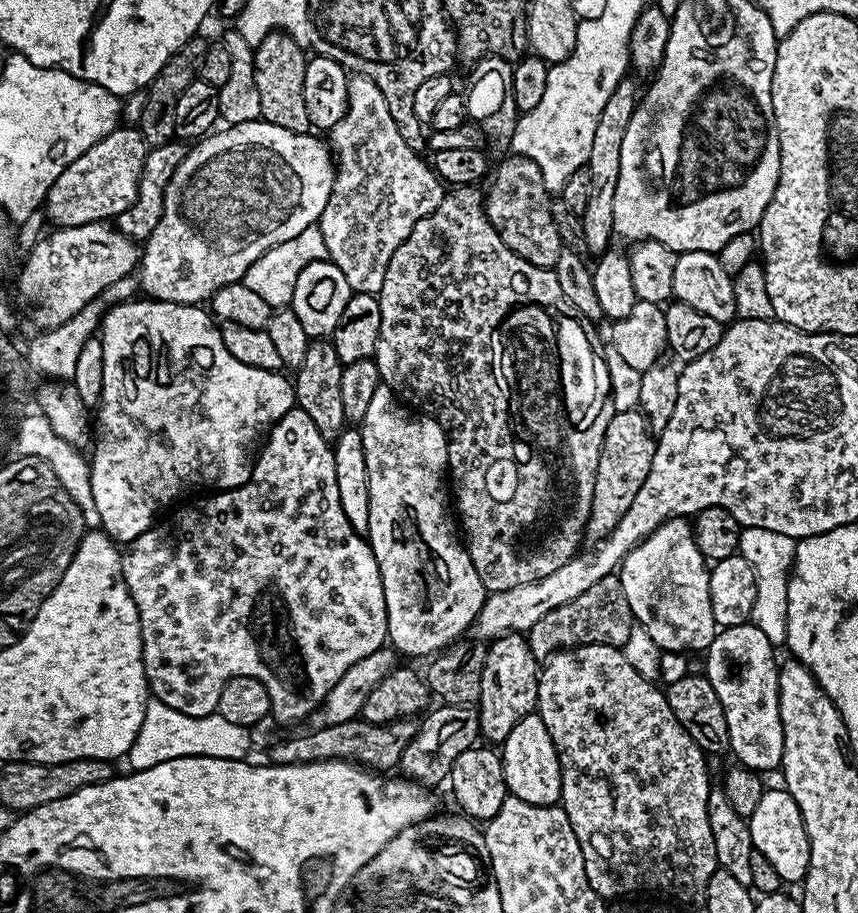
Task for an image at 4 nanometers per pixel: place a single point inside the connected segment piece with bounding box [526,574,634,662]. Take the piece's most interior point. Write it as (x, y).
(601, 615)

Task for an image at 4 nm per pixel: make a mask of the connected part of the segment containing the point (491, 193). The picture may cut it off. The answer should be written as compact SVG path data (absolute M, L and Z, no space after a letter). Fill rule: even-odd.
M508 154L497 168L495 165L491 180L492 185L486 188L484 212L494 230L498 230L498 238L502 238L514 254L526 258L526 262L539 268L553 269L562 243L551 213L550 193L542 182L542 170L538 170L530 158Z

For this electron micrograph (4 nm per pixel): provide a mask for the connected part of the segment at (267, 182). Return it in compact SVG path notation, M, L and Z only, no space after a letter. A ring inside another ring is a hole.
M261 118L254 122L229 124L195 141L185 151L178 170L174 170L174 178L170 178L170 186L166 186L162 218L158 218L158 226L154 226L154 234L150 234L150 238L143 241L142 251L138 256L140 292L145 297L162 302L203 305L205 302L211 301L212 296L218 290L222 290L222 286L241 283L246 270L250 270L250 266L254 266L254 262L258 262L258 258L262 258L262 254L266 254L266 250L270 250L282 242L290 242L290 238L298 238L298 234L302 234L302 230L313 227L319 221L322 210L326 210L326 202L330 202L330 194L336 181L337 165L334 163L334 156L329 145L325 141L323 144L318 137L312 135L316 134L286 130L283 126L274 126Z

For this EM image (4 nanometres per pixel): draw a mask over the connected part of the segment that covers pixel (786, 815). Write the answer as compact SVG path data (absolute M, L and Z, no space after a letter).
M769 787L758 801L754 814L747 817L747 822L756 851L766 854L770 866L778 870L780 881L785 885L799 885L810 866L810 840L806 834L806 826L802 822L798 802L794 802L792 795L783 787Z

